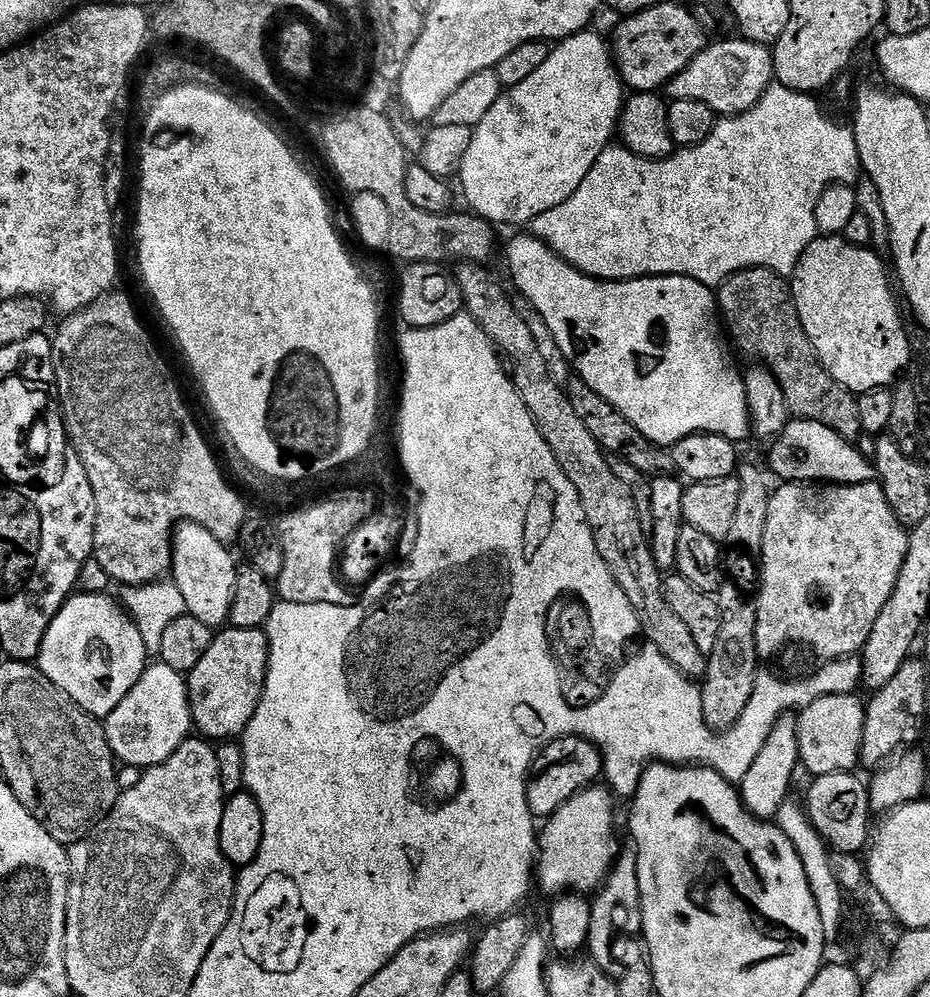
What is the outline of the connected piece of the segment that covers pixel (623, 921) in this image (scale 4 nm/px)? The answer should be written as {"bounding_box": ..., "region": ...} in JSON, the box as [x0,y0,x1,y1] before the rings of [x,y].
{"bounding_box":[586,851,642,978],"region":[[[621,851],[617,855],[616,863],[604,883],[600,885],[592,900],[590,914],[590,934],[586,945],[587,955],[593,964],[598,965],[607,976],[619,978],[623,976],[626,967],[616,957],[616,940],[623,936],[641,935],[642,922],[642,890],[638,890],[638,874],[636,873],[636,857],[631,851]]]}

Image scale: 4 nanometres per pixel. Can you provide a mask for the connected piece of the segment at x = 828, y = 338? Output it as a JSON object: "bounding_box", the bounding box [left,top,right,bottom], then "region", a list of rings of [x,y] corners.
{"bounding_box":[790,235,912,394],"region":[[[817,235],[816,240],[806,246],[790,277],[792,301],[796,303],[798,318],[820,364],[832,375],[834,382],[838,382],[846,391],[857,394],[879,388],[891,389],[903,377],[900,375],[907,370],[908,363],[912,360],[912,344],[908,341],[908,332],[900,317],[901,305],[898,303],[889,269],[888,272],[884,269],[879,255],[881,253],[871,247],[854,246],[843,235]]]}

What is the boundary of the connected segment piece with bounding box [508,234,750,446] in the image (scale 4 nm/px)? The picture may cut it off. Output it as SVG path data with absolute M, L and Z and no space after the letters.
M531 234L516 236L509 242L508 264L512 267L512 280L516 283L517 290L520 291L519 295L528 300L530 306L534 306L534 310L538 310L542 322L546 322L546 326L550 326L550 334L554 334L554 342L558 342L558 350L562 350L562 354L568 359L573 373L584 379L586 386L590 386L590 390L602 394L602 398L606 398L606 402L610 402L610 406L617 408L635 428L642 430L642 434L646 434L646 438L650 438L650 442L661 446L671 446L677 444L682 438L693 436L699 432L718 434L733 442L749 439L750 425L746 406L746 386L741 369L739 367L736 369L736 364L732 361L733 349L726 339L726 332L722 327L722 317L718 311L718 296L713 289L694 278L685 276L643 276L641 280L596 280L594 277L570 267L565 260L561 260L558 254L554 254L554 250L550 250L548 244L543 244L538 237Z

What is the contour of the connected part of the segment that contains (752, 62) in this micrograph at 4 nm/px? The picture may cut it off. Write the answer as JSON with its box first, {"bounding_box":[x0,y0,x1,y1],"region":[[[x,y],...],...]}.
{"bounding_box":[666,38,774,117],"region":[[[743,38],[709,43],[703,51],[675,76],[666,86],[669,101],[689,100],[706,102],[710,110],[721,117],[737,116],[749,112],[764,97],[764,91],[774,83],[772,75],[772,48],[767,44],[755,44]]]}

